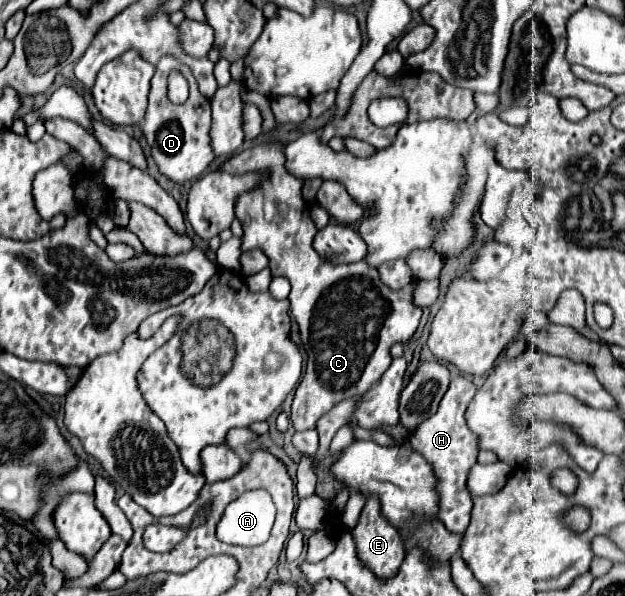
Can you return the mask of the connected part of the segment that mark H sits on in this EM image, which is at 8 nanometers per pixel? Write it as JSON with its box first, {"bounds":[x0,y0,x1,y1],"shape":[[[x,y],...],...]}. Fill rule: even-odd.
{"bounds":[409,376,477,534],"shape":[[[457,376],[447,394],[443,396],[443,402],[439,404],[439,410],[427,418],[423,424],[419,424],[415,428],[415,432],[409,438],[409,444],[415,452],[419,452],[435,470],[437,476],[437,494],[439,494],[439,520],[445,524],[447,530],[461,534],[467,524],[469,524],[469,516],[471,516],[471,496],[467,492],[465,480],[469,474],[469,468],[477,462],[477,446],[475,446],[475,436],[467,430],[467,424],[463,422],[463,414],[469,406],[469,402],[475,396],[475,384],[465,378],[465,376]]]}

